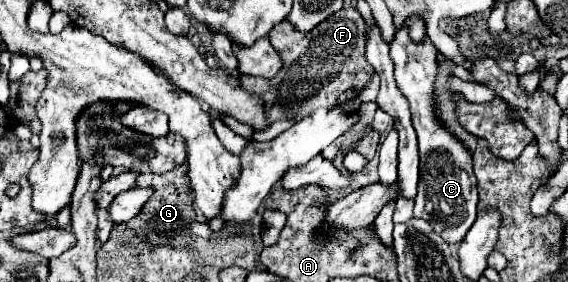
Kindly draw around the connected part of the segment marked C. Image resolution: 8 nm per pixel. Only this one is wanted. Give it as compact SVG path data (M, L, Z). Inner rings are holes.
M403 23L393 41L391 41L391 59L395 63L395 79L399 91L409 101L411 121L419 139L419 189L415 197L415 217L427 219L433 223L435 231L447 241L447 243L459 243L473 221L477 219L477 187L475 187L475 175L471 165L469 151L435 119L433 111L433 79L435 79L435 55L437 49L431 43L431 39L425 35L423 41L415 43L409 37L409 27Z

